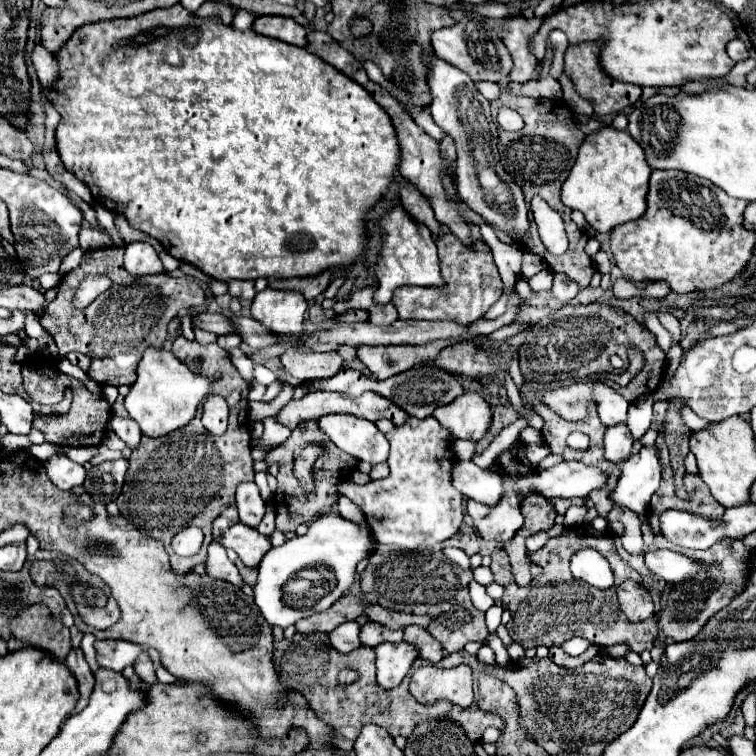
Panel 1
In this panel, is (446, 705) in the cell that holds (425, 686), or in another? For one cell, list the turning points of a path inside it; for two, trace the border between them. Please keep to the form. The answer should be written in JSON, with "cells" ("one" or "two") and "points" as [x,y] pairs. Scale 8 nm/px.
{"cells":"two","points":[[424,703],[430,703],[436,700],[446,699],[450,700],[450,702],[454,702],[454,704],[457,705]]}

